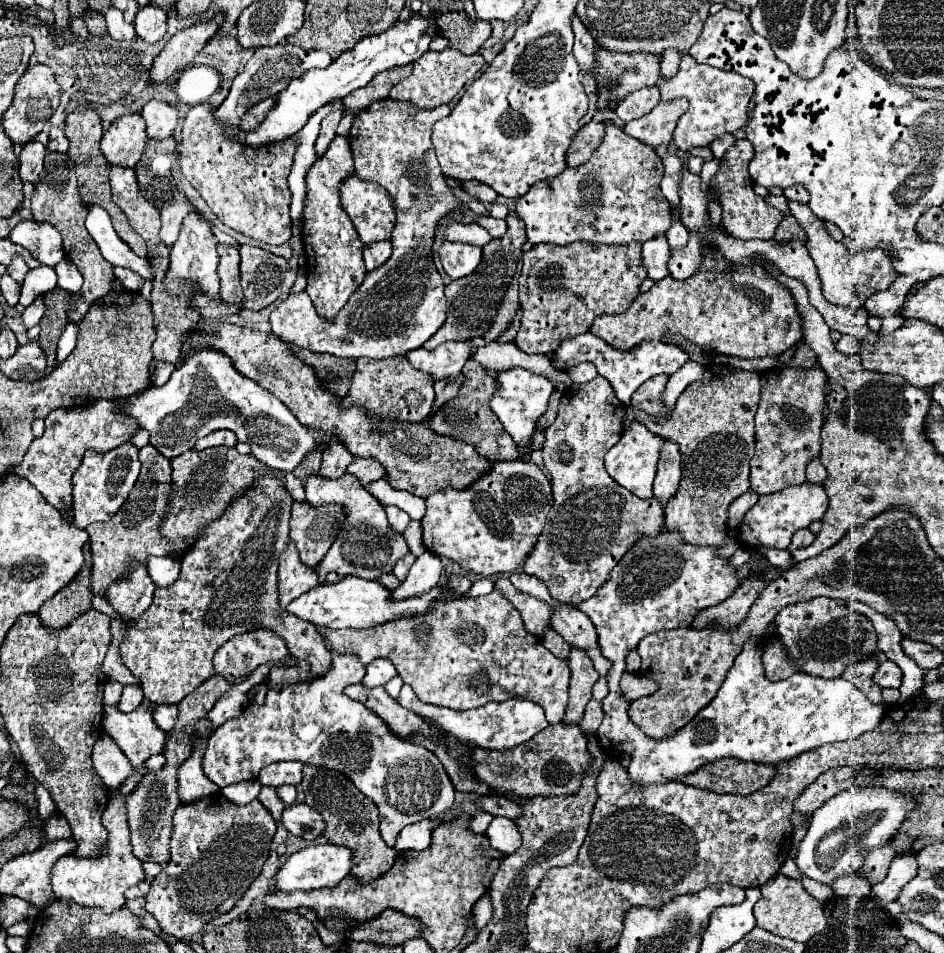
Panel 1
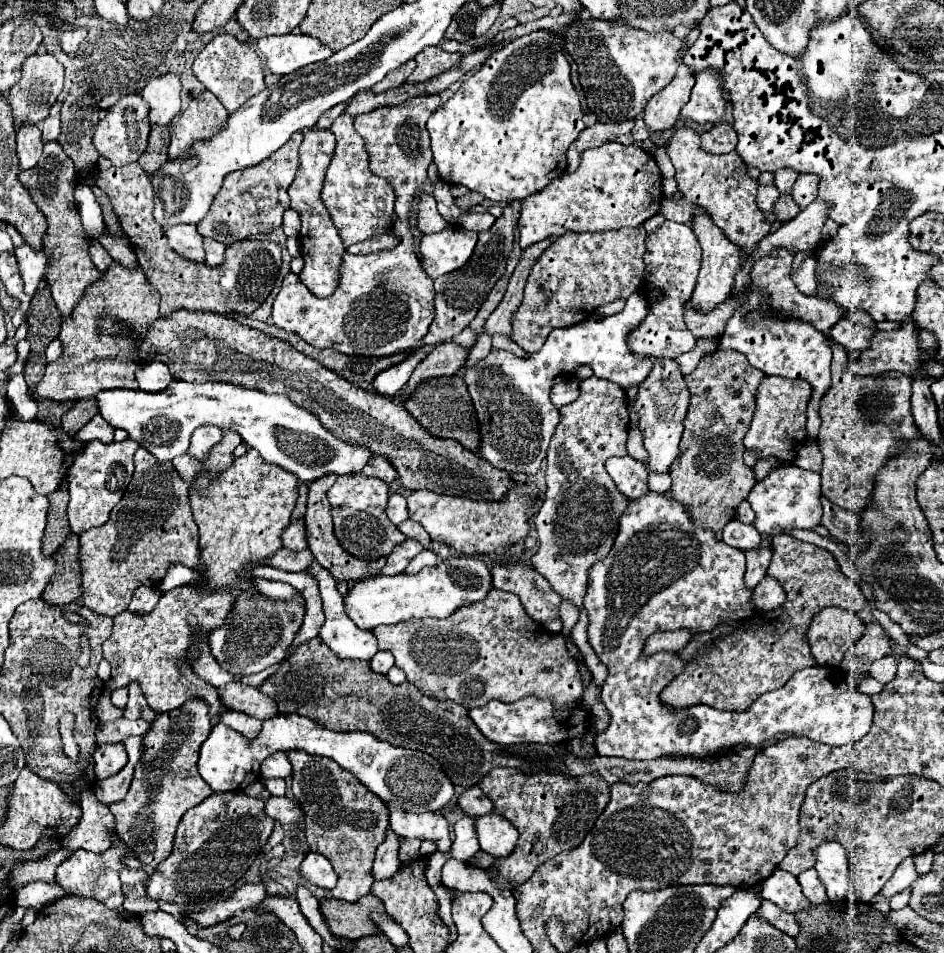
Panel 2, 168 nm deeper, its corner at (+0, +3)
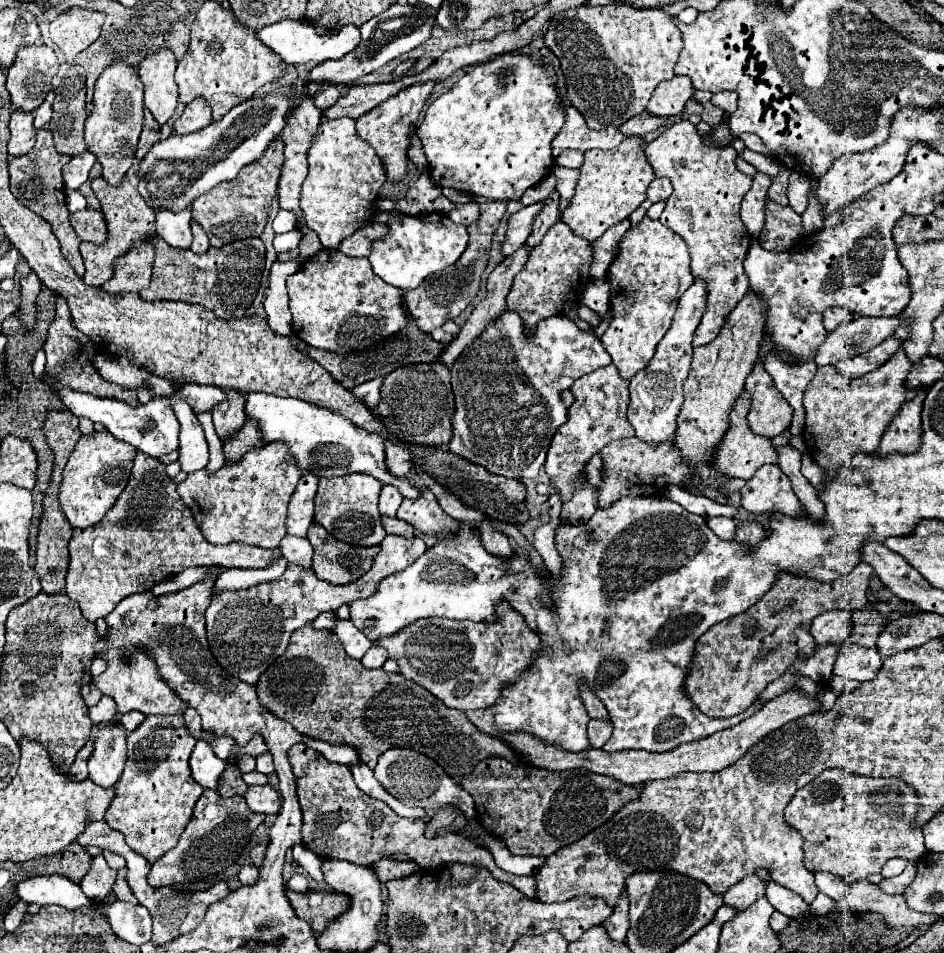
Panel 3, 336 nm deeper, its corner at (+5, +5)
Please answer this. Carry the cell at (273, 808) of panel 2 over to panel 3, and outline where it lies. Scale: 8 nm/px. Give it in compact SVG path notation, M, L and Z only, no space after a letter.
M249 786L245 798L253 812L277 814L281 810L281 796L271 786Z

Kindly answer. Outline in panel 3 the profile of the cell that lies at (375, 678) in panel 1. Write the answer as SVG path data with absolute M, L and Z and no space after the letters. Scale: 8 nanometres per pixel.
M373 644L373 646L367 650L367 654L361 658L361 664L363 664L365 668L381 668L385 660L387 660L387 650L383 650L383 648L379 648L379 646Z

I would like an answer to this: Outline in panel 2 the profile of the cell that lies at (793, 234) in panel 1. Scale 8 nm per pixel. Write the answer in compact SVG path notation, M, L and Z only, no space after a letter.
M782 194L782 196L776 200L774 212L776 212L776 218L778 218L780 222L788 222L788 220L796 218L796 214L800 212L800 208L798 208L798 204L794 202L794 198L792 198L790 194Z

